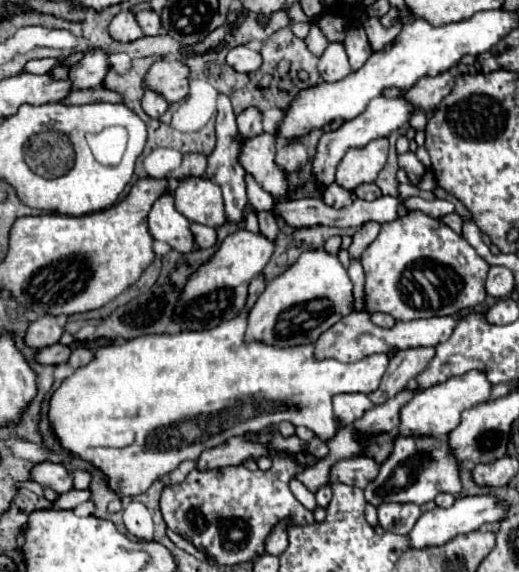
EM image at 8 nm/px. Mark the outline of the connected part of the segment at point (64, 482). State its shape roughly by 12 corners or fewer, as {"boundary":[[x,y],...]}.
{"boundary":[[41,462],[31,468],[33,482],[65,494],[73,488],[63,464]]}

